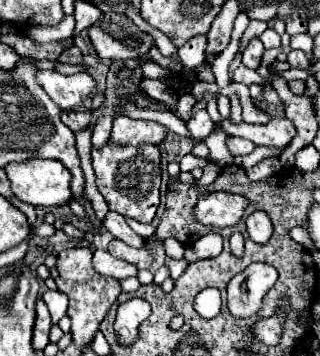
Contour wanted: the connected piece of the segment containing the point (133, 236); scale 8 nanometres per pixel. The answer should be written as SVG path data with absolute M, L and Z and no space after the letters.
M108 212L106 220L104 220L102 224L104 224L118 240L126 242L128 246L132 246L132 248L142 248L142 246L144 246L144 238L138 236L138 234L126 224L124 216L120 216L120 214L116 214L116 212Z

